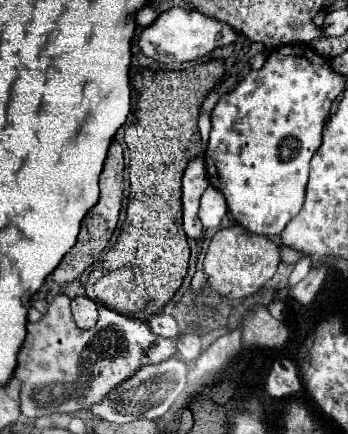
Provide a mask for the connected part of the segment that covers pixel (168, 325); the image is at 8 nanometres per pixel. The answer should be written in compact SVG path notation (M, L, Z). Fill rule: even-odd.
M164 313L150 315L150 317L148 317L148 325L150 325L150 329L152 329L154 333L158 333L158 335L162 335L162 337L176 337L178 331L180 331L176 319L170 317L170 315L164 315Z

